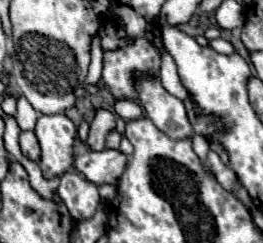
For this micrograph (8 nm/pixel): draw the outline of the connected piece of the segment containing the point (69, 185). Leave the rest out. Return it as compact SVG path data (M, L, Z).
M69 172L61 176L59 184L59 198L67 206L69 214L75 220L91 218L99 206L99 190L93 182L77 176L77 172Z

